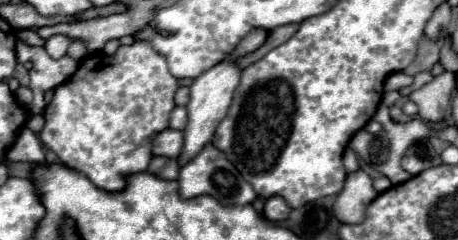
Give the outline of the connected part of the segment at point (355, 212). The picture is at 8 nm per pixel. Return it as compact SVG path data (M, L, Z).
M361 169L353 171L347 175L345 187L333 203L333 213L341 223L359 223L375 197L377 191L373 189L373 179Z

